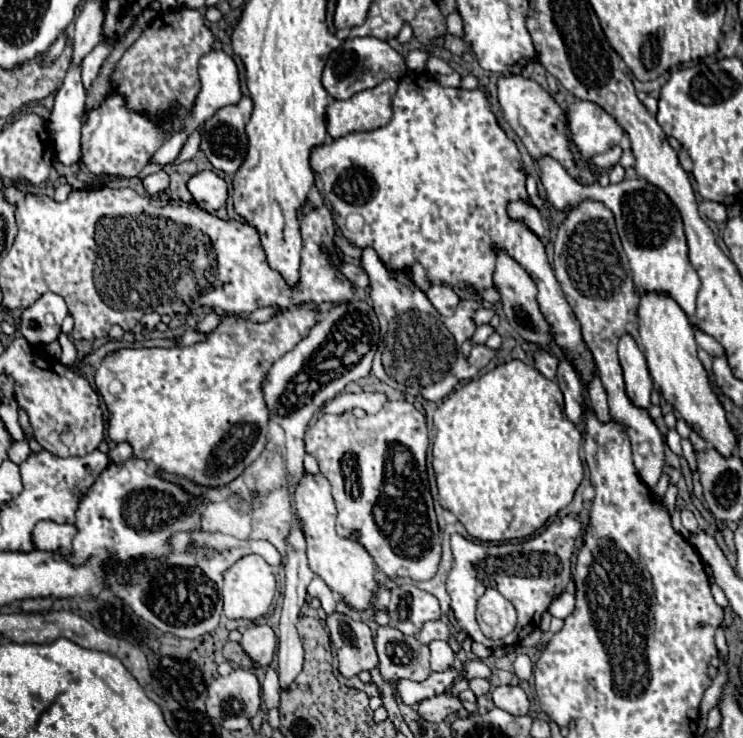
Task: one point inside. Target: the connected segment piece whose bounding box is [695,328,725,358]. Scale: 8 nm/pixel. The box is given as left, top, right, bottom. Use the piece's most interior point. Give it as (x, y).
(712, 347)

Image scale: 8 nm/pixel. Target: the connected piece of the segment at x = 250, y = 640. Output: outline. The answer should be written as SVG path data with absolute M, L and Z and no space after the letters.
M255 624L243 632L241 646L259 668L265 668L273 660L277 638L267 624Z

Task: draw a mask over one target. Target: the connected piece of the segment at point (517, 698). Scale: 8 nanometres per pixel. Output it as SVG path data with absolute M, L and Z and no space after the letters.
M499 686L493 690L493 702L497 708L513 714L525 716L529 712L529 700L519 686Z

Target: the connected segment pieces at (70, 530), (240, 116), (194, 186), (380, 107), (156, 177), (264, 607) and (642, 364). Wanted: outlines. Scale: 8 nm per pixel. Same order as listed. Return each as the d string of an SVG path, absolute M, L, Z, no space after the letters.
M39 522L33 530L33 544L39 550L71 554L71 538L75 536L75 526L57 524L57 522Z
M243 96L237 104L223 106L217 110L201 128L201 152L207 156L207 160L213 164L215 170L221 170L225 174L235 174L241 166L241 160L245 158L247 148L247 136L245 136L245 122L249 120L253 110L253 102L249 96Z
M203 170L193 174L187 182L187 188L193 194L195 202L207 212L215 212L221 206L225 206L227 184L213 170Z
M387 78L375 88L363 90L349 100L335 100L327 106L327 134L337 140L351 132L367 132L385 126L393 114L391 98L395 90L397 82Z
M159 170L157 174L145 176L143 178L143 186L145 186L145 190L149 194L159 194L159 192L163 192L169 186L169 176L163 170Z
M249 554L243 556L229 572L225 574L225 584L223 584L223 604L225 604L225 616L227 618L247 618L247 620L257 620L263 618L277 592L277 580L275 580L275 570L269 566L261 556Z
M623 334L619 338L619 360L625 374L625 388L635 406L649 408L649 396L653 392L653 382L647 370L647 362L643 352L639 350L635 338L631 334Z

